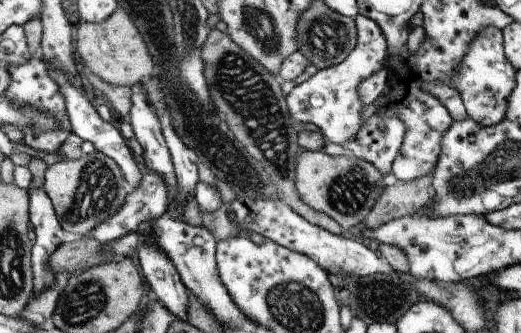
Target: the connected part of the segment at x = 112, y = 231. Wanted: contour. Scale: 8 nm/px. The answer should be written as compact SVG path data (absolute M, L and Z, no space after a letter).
M145 171L138 187L126 195L125 203L109 219L98 223L88 234L105 246L110 241L135 232L138 225L156 220L168 211L168 191L155 172Z

